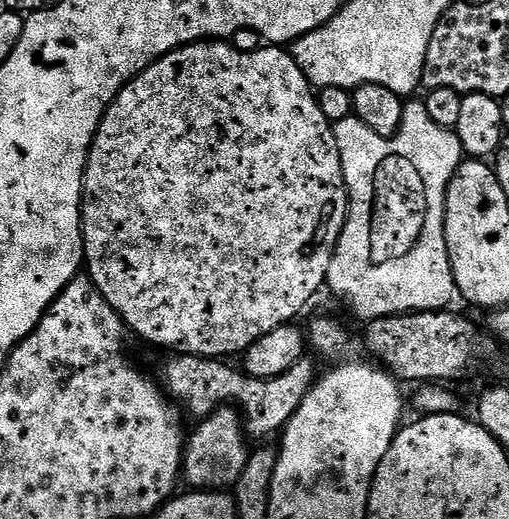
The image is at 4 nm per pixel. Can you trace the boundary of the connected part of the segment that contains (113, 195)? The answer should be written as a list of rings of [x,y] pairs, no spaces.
[[[201,41],[190,43],[187,47],[180,47],[177,51],[172,51],[168,55],[163,55],[155,63],[151,63],[148,68],[140,72],[131,84],[121,89],[116,94],[116,99],[107,111],[104,112],[100,127],[96,135],[92,138],[92,147],[88,150],[88,164],[84,167],[84,198],[82,200],[82,226],[84,229],[84,262],[86,264],[86,274],[91,279],[93,285],[103,293],[106,301],[124,320],[129,328],[132,327],[148,343],[153,343],[156,347],[169,347],[172,353],[181,355],[202,355],[205,357],[232,357],[235,351],[239,353],[247,352],[252,344],[256,343],[266,333],[274,329],[291,324],[292,319],[316,294],[319,293],[328,281],[328,270],[330,261],[336,252],[336,246],[340,240],[340,234],[344,228],[344,222],[348,220],[348,190],[344,184],[344,174],[342,173],[342,157],[338,153],[336,138],[332,132],[332,124],[322,113],[314,88],[308,79],[298,69],[298,65],[292,59],[287,50],[276,45],[264,45],[261,51],[239,51],[236,47],[231,47],[228,41]]]

